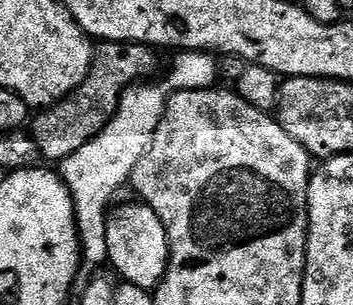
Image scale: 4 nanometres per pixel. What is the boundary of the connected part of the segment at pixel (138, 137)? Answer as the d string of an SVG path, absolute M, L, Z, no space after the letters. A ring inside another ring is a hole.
M180 51L171 68L171 73L160 84L140 82L124 90L119 98L119 107L115 109L113 119L103 127L81 150L69 154L58 165L57 171L63 177L63 183L71 195L75 208L75 223L79 230L81 263L78 279L86 282L96 275L99 267L107 264L107 214L112 207L111 199L122 184L130 181L137 162L151 144L153 134L167 108L167 102L176 92L188 92L190 88L209 88L216 83L218 66L216 57L205 52Z

